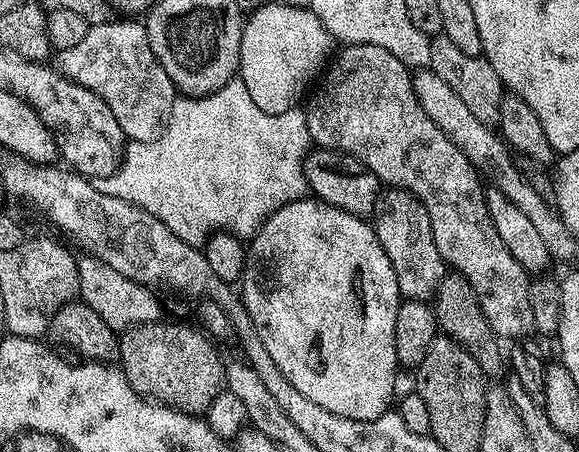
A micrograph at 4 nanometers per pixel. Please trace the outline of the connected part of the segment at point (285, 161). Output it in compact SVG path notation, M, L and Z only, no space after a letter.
M236 76L231 79L229 84L225 84L217 92L206 94L203 98L176 97L173 112L169 112L165 132L161 132L161 136L157 136L157 140L152 142L128 141L120 167L111 176L105 176L104 179L94 179L94 183L97 192L101 192L105 196L117 196L117 200L125 200L129 204L149 212L149 216L157 216L157 220L161 220L161 224L165 224L165 228L169 228L169 232L173 232L190 246L202 247L211 235L220 232L234 234L240 240L250 240L263 227L263 223L266 222L270 214L285 208L285 204L296 202L298 198L302 198L308 193L303 161L307 158L312 146L313 143L307 127L307 115L302 109L292 108L280 114L261 112L261 108L257 108L257 104L253 104L253 96L249 96L249 88L245 88L245 84Z

